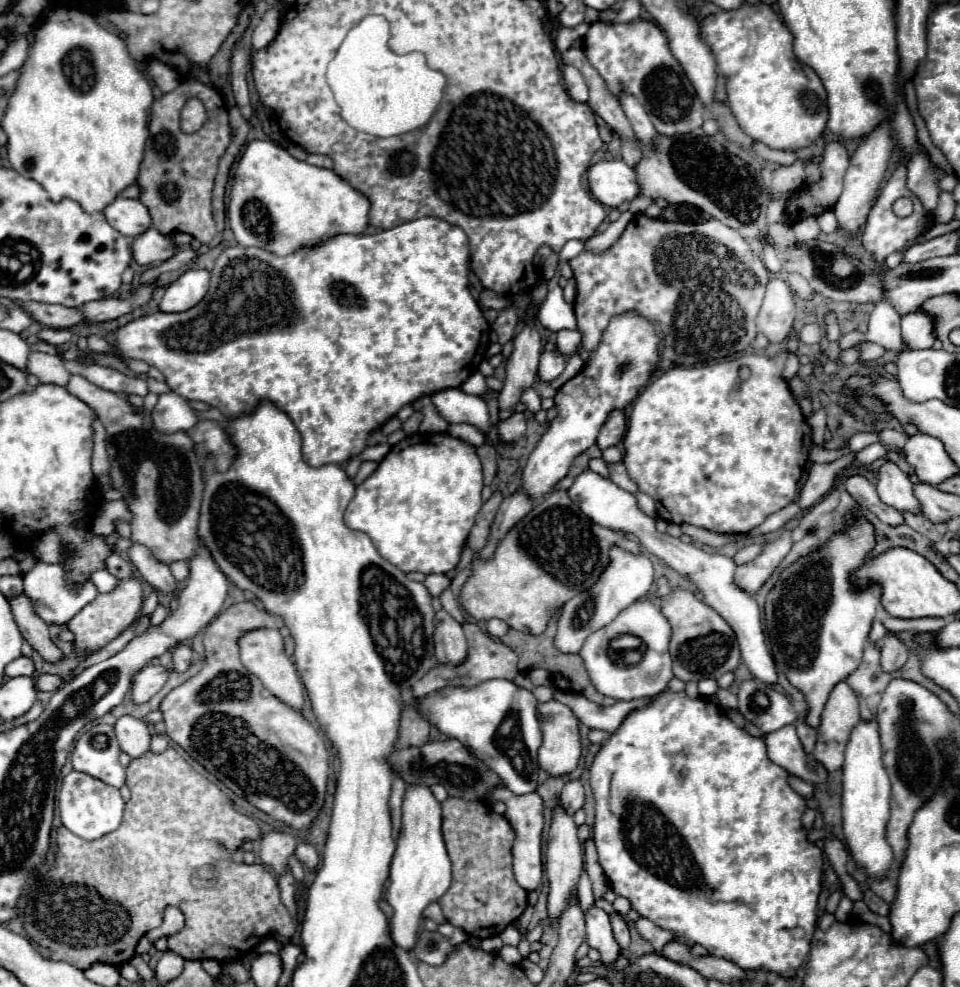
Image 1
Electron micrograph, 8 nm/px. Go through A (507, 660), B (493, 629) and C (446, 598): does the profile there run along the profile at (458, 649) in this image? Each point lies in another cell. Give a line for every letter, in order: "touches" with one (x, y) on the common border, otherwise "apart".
A: touches (466, 651)
B: apart
C: touches (451, 616)

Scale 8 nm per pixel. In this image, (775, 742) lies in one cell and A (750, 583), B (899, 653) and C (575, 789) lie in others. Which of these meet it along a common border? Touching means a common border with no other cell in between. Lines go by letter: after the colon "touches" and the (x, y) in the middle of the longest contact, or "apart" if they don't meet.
A: apart
B: apart
C: apart

